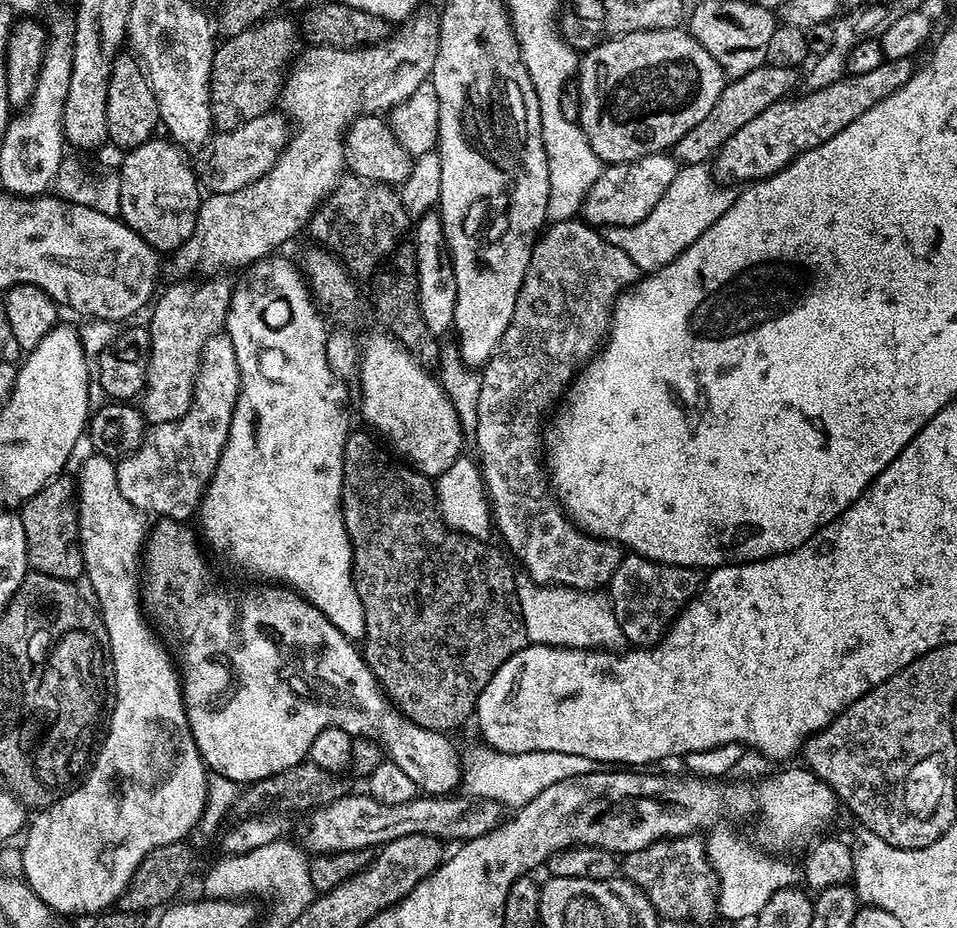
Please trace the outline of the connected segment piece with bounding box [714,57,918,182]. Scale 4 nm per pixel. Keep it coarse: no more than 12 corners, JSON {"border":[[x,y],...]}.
{"border":[[913,57],[884,59],[781,100],[714,157],[748,182],[775,177],[906,86]]}

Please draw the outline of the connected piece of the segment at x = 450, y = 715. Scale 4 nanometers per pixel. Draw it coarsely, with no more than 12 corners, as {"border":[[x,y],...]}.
{"border":[[349,431],[367,664],[447,733],[530,632],[509,557]]}

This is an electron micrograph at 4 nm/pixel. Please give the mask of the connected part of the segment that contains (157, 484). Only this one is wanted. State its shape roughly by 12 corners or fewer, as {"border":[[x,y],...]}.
{"border":[[226,334],[200,359],[190,410],[115,465],[122,498],[160,516],[195,505],[239,393]]}

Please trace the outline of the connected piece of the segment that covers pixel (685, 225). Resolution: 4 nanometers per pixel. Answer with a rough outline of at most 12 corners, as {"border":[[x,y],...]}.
{"border":[[683,165],[641,224],[606,242],[651,274],[702,238],[737,189]]}

